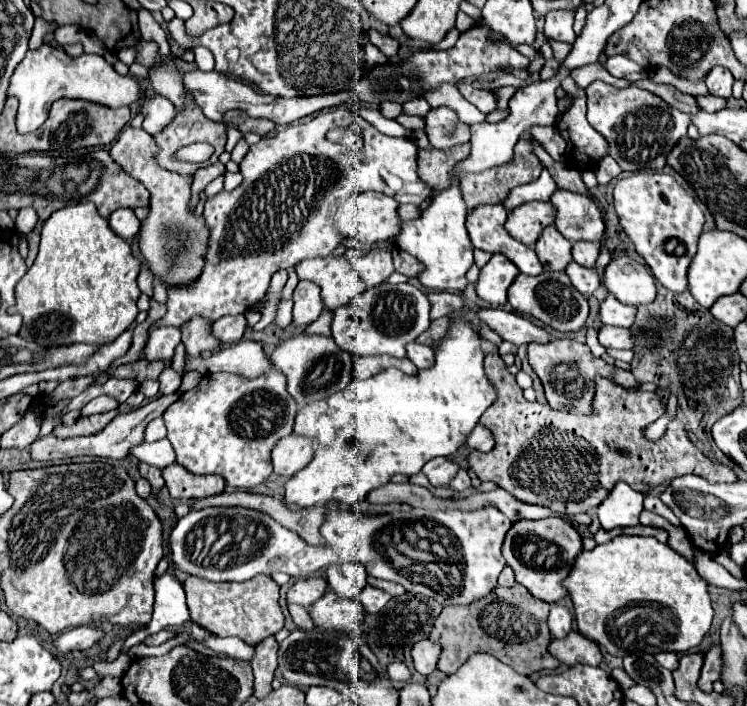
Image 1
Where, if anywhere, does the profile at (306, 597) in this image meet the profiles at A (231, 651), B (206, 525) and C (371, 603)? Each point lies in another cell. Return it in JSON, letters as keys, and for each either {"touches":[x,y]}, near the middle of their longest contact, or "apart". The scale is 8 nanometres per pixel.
{"A":"apart","B":{"touches":[306,577]},"C":"apart"}

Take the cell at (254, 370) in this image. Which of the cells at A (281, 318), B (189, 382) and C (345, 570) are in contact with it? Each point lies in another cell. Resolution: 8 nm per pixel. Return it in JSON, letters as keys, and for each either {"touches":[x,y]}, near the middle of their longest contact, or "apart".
{"A":"apart","B":{"touches":[195,370]},"C":"apart"}

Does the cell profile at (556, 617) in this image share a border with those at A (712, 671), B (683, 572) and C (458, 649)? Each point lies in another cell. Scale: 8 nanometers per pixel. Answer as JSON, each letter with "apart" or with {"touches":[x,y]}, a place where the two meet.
{"A":"apart","B":{"touches":[573,615]},"C":{"touches":[547,621]}}

